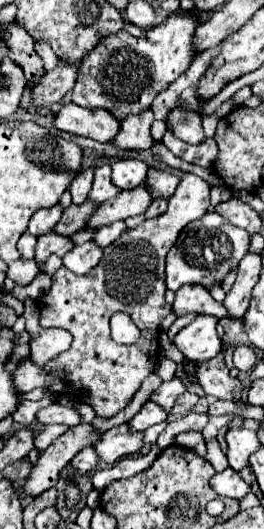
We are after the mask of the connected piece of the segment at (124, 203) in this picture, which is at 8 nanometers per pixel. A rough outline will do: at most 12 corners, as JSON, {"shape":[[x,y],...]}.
{"shape":[[148,184],[122,190],[100,204],[88,226],[144,214],[152,204]]}

